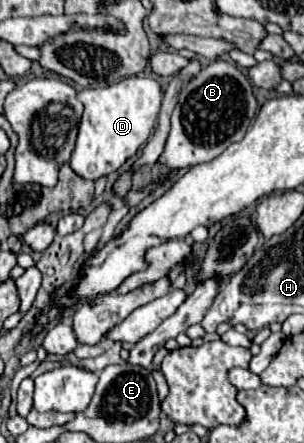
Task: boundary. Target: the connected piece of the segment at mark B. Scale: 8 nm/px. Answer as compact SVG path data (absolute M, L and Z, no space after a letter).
M215 61L203 67L203 71L179 95L179 103L171 115L171 131L165 151L157 163L171 169L187 169L215 159L231 143L243 139L255 111L257 101L243 71L239 71L231 61Z

